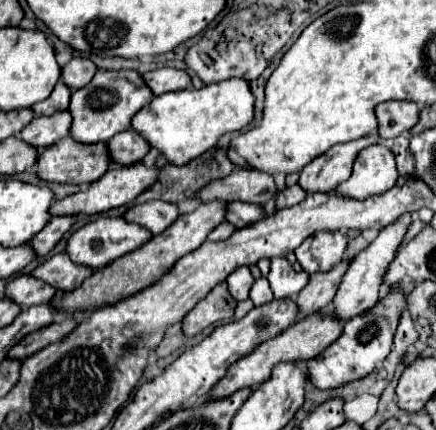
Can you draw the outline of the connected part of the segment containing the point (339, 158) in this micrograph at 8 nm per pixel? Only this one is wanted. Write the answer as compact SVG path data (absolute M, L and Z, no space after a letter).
M373 134L369 138L359 138L357 142L347 142L345 146L333 146L329 154L321 154L321 158L309 162L305 170L301 170L299 184L307 192L329 192L333 186L349 178L351 166L357 158L357 154L373 144L379 144L379 134Z

